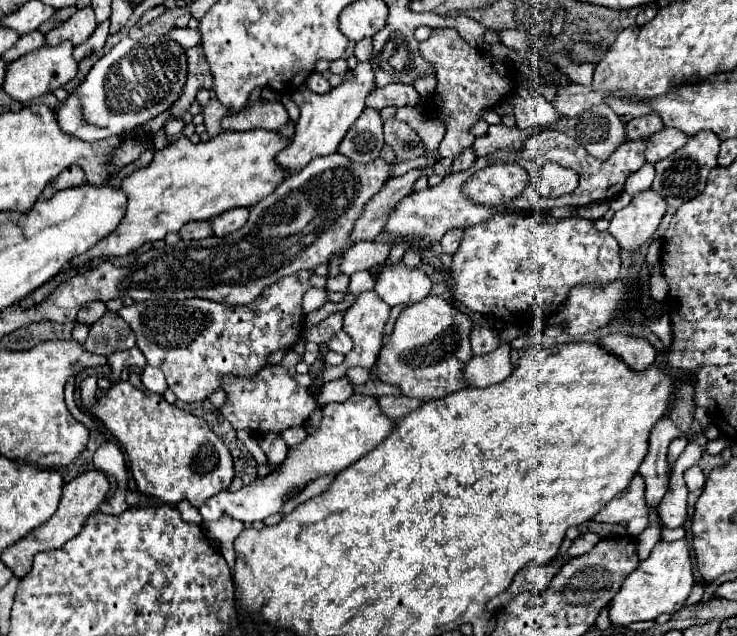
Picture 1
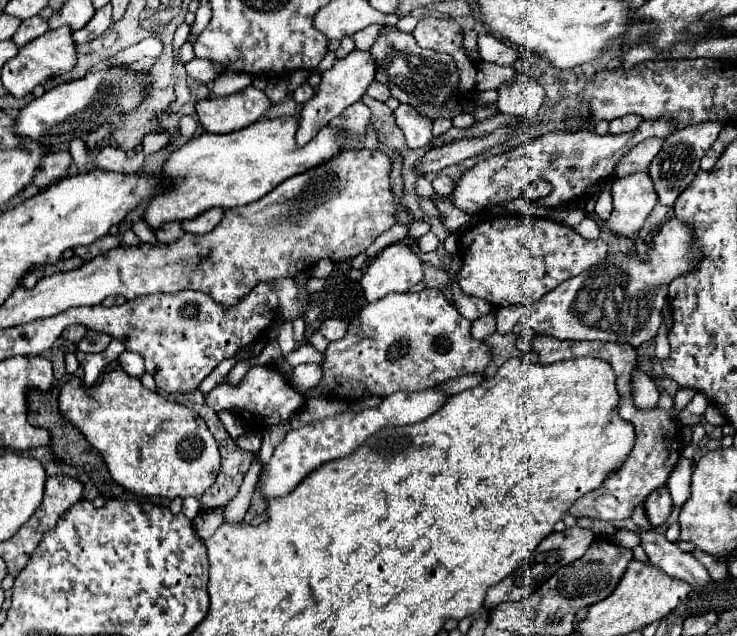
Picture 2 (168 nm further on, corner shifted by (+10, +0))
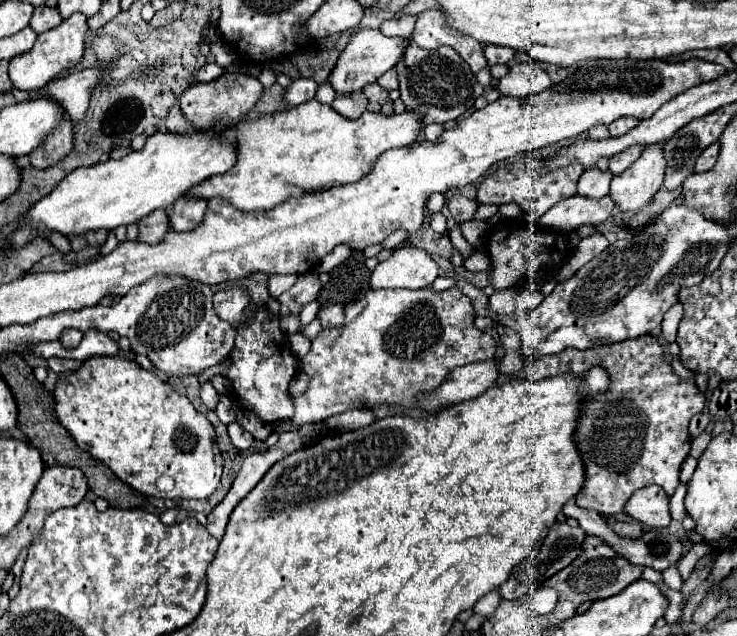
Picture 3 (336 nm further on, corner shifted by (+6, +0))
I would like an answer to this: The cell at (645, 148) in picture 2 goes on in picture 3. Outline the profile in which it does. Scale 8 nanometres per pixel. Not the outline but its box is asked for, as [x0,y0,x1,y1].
[610,145,644,175]

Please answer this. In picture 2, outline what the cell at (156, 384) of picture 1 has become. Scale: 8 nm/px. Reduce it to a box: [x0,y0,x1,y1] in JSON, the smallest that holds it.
[118,351,144,377]

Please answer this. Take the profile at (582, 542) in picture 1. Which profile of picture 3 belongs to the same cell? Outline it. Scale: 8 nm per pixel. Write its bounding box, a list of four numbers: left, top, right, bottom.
[498,523,584,601]

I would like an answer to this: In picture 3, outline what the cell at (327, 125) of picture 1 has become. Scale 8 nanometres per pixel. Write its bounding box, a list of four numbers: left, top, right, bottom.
[328,29,406,95]

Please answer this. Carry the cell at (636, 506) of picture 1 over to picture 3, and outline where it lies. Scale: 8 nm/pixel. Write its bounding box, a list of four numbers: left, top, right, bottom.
[526,335,704,515]

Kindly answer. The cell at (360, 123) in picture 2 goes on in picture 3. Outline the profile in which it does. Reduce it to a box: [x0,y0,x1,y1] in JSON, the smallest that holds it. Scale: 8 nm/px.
[332,91,368,121]

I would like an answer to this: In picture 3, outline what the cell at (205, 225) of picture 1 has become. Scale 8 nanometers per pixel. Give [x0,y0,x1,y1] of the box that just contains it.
[138,211,170,243]

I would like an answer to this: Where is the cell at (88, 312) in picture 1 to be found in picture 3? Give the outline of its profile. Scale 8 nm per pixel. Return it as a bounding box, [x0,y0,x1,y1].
[60,329,84,347]

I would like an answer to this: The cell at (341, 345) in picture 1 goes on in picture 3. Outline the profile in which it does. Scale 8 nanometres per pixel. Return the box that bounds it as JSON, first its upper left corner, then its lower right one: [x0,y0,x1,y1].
[318,305,344,329]

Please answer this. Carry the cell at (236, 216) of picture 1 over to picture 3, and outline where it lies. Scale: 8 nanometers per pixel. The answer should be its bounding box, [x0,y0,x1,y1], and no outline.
[168,197,208,231]

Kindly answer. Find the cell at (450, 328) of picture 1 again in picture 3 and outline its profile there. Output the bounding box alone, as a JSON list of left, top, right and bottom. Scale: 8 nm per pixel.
[290,287,496,425]

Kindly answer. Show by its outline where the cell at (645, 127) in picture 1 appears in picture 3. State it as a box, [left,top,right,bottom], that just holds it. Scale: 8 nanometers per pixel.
[608,117,638,137]

